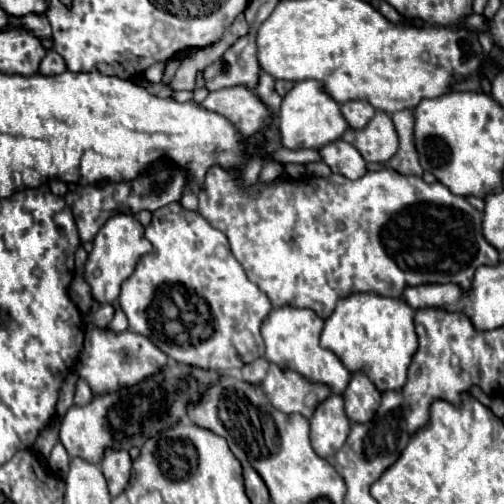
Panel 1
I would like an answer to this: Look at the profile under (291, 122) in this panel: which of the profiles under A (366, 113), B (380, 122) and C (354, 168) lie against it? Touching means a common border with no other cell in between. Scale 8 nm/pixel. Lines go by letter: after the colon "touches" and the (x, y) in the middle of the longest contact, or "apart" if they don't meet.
A: touches (343, 117)
B: touches (344, 132)
C: touches (329, 143)

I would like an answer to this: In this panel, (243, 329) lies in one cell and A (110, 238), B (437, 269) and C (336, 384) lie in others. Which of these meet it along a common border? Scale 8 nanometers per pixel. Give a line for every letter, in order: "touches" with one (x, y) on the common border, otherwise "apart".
A: touches (136, 264)
B: touches (236, 258)
C: touches (261, 333)

